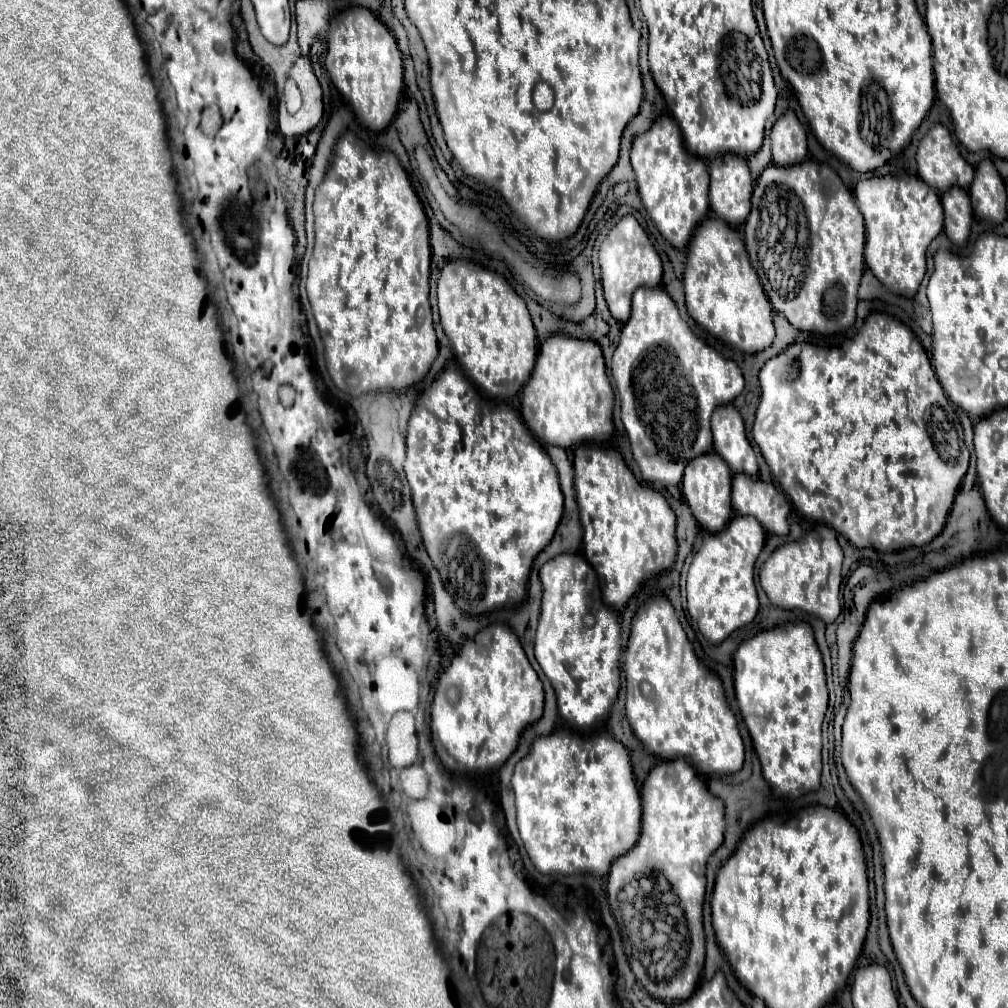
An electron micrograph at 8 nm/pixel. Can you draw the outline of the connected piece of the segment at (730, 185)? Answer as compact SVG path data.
M720 154L710 162L710 210L728 226L740 226L750 214L754 180L748 164L736 154Z

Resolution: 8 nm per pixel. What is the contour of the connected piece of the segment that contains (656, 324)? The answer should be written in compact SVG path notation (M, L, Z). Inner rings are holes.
M660 286L638 288L634 292L630 320L622 326L620 344L612 356L612 376L622 400L622 422L640 474L646 482L660 482L664 486L680 484L686 464L698 454L712 450L710 416L714 408L730 404L744 390L744 378L736 362L722 358L714 348L694 336L674 300Z

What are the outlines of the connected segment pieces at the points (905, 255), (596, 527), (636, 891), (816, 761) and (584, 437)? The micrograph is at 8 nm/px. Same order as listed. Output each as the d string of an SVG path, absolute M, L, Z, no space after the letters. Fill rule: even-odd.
M888 174L860 180L854 188L858 208L866 224L864 260L882 286L894 294L914 298L926 274L928 244L942 232L942 204L918 176Z
M580 444L574 450L574 488L583 527L584 556L596 570L602 598L622 612L634 592L676 560L676 516L664 496L641 484L618 450L600 444Z
M684 758L668 760L668 762L662 762L656 768L652 768L652 772L648 774L648 778L642 784L640 794L642 794L642 834L640 834L640 840L636 842L636 846L622 858L614 860L614 864L610 868L608 888L606 888L608 890L608 904L612 910L612 916L618 922L624 950L626 950L626 956L628 956L628 962L630 962L630 968L632 968L636 980L646 988L646 992L652 998L666 1000L666 1004L674 1004L674 1002L690 998L690 994L694 992L694 988L700 980L700 972L704 968L706 940L704 940L704 928L702 928L702 904L704 904L704 890L706 890L706 866L708 866L708 858L720 848L720 844L724 840L724 802L708 792L706 784L696 776L696 770Z
M804 622L776 626L744 640L734 654L734 692L754 742L762 774L776 796L802 796L820 788L822 720L828 690L822 654Z
M562 334L550 336L540 346L534 372L522 390L522 420L526 422L528 430L538 438L538 442L562 448L570 448L578 442L606 442L614 432L612 408L614 408L614 392L606 376L600 346L590 340L578 340L572 336Z

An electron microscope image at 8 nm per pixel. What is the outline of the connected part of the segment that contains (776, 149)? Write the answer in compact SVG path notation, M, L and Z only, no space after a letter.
M786 110L774 124L772 134L772 162L776 166L792 166L806 158L806 130L792 110Z

